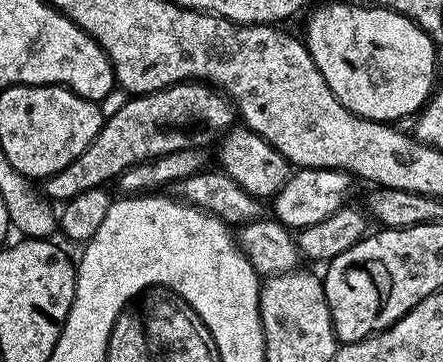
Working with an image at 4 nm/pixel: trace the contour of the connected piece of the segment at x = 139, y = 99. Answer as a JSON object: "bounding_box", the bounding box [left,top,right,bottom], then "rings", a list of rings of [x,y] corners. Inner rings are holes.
{"bounding_box":[41,80,236,204],"rings":[[[197,80],[178,82],[167,90],[156,91],[155,94],[127,97],[111,114],[114,115],[111,118],[109,115],[103,121],[92,144],[88,144],[88,148],[84,148],[84,152],[80,152],[80,156],[76,156],[76,160],[68,164],[68,168],[50,175],[41,183],[41,193],[51,203],[64,204],[70,198],[80,196],[80,192],[105,187],[137,162],[147,162],[149,158],[158,157],[158,142],[166,138],[165,132],[158,130],[158,125],[207,126],[210,130],[226,132],[236,122],[233,105],[215,87]]]}

